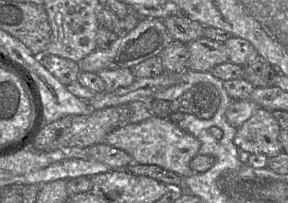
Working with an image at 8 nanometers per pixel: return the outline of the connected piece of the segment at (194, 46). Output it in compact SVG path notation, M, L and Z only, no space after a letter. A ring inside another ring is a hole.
M200 37L187 43L189 50L188 69L211 72L213 68L228 62L228 49L224 43Z

